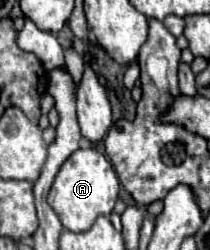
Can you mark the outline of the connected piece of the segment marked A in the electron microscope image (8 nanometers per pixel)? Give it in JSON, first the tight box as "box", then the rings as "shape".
{"box":[48,148,120,232],"shape":[[[80,148],[62,164],[60,172],[56,174],[56,180],[48,194],[48,204],[58,214],[66,230],[84,232],[94,224],[98,216],[112,212],[118,188],[120,182],[108,158],[96,148]]]}

